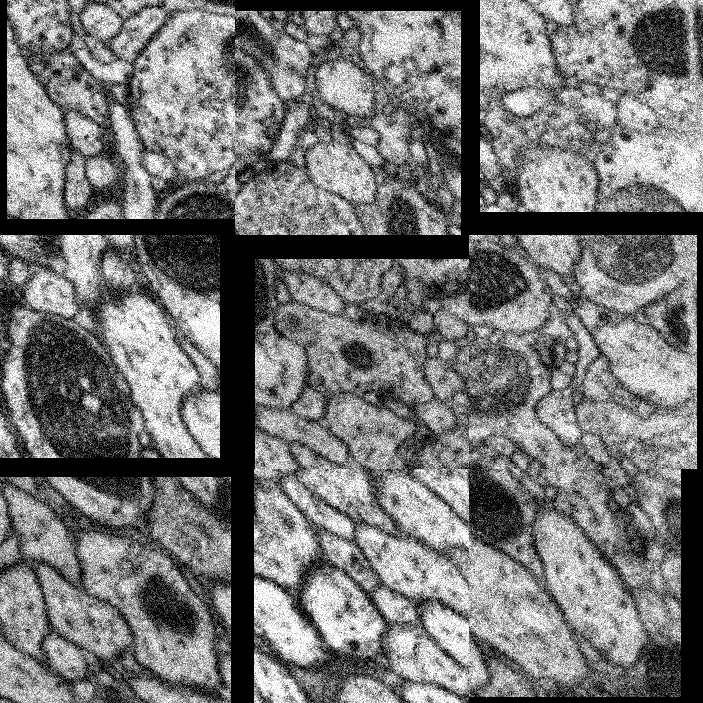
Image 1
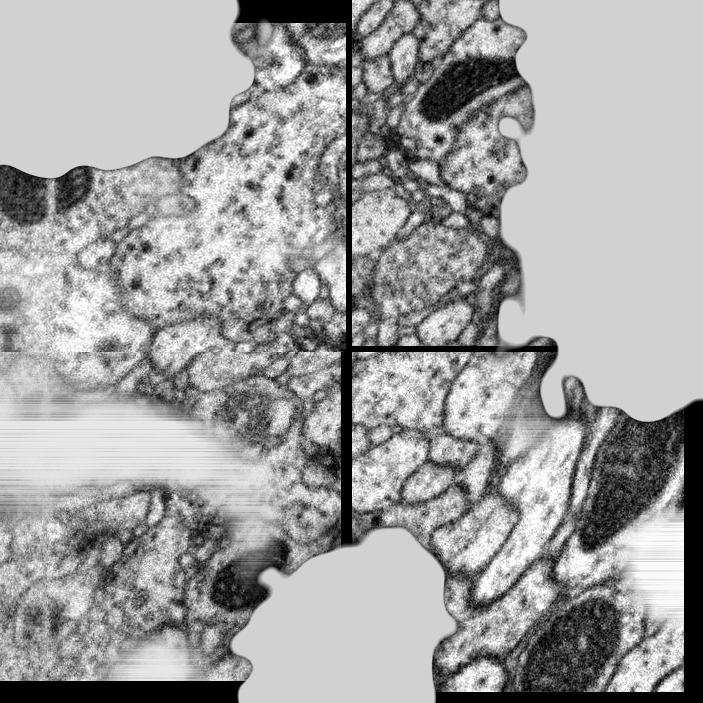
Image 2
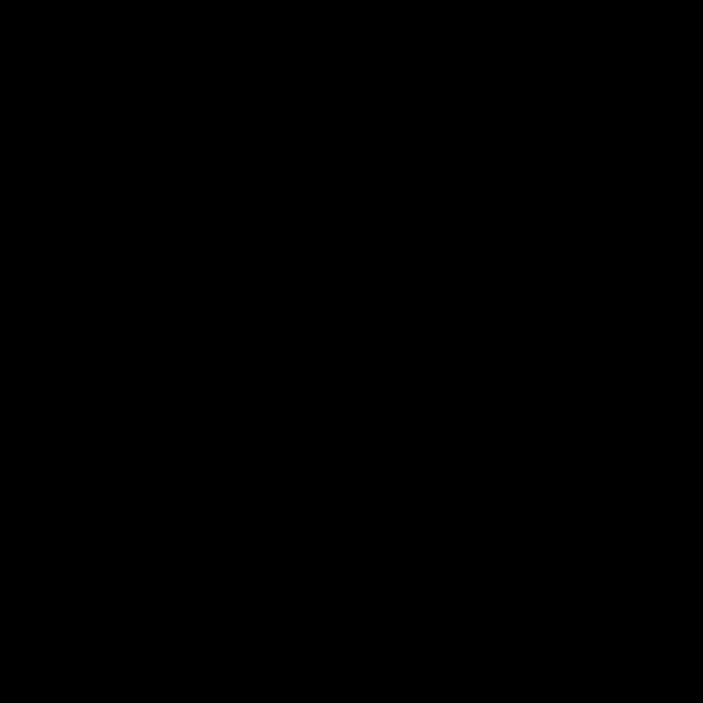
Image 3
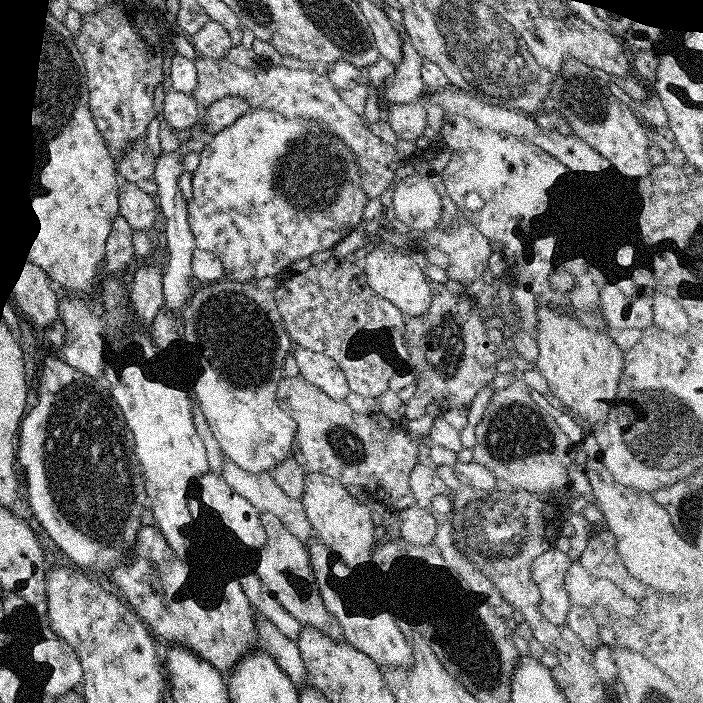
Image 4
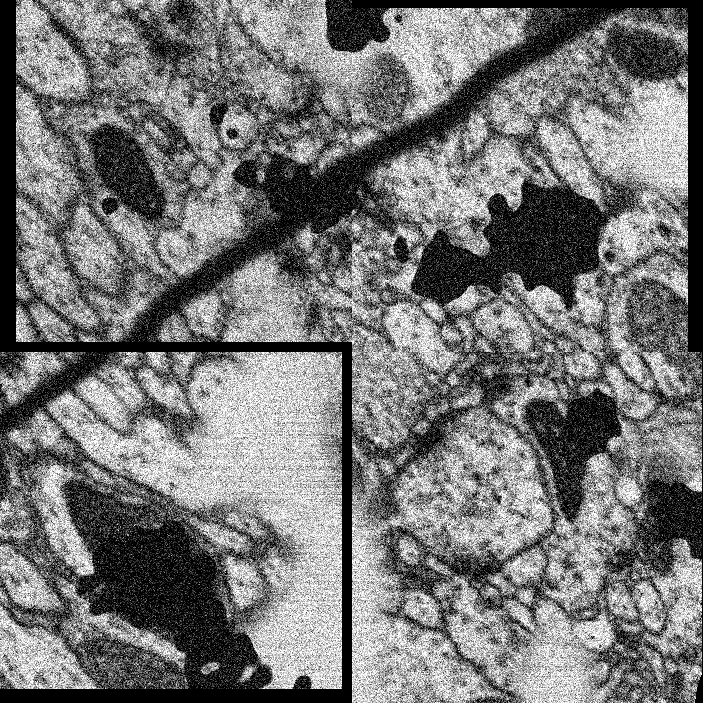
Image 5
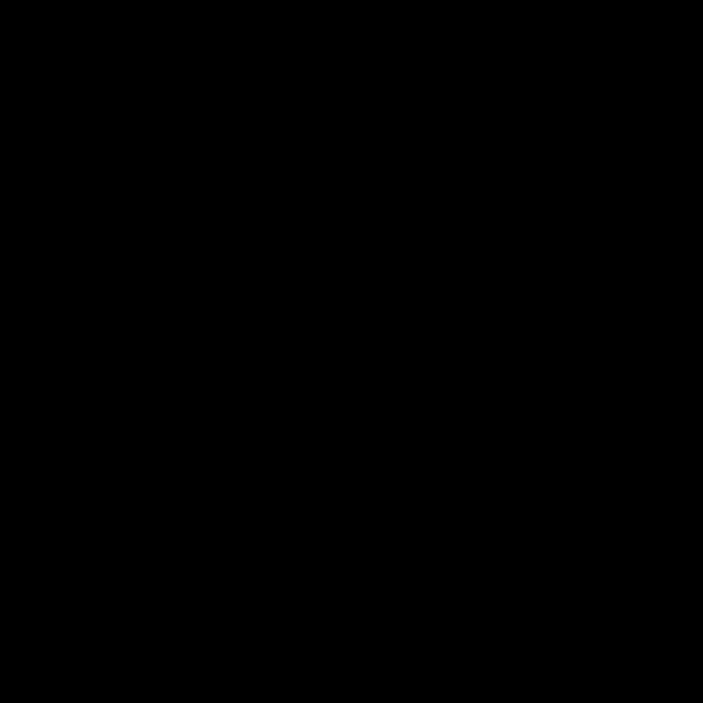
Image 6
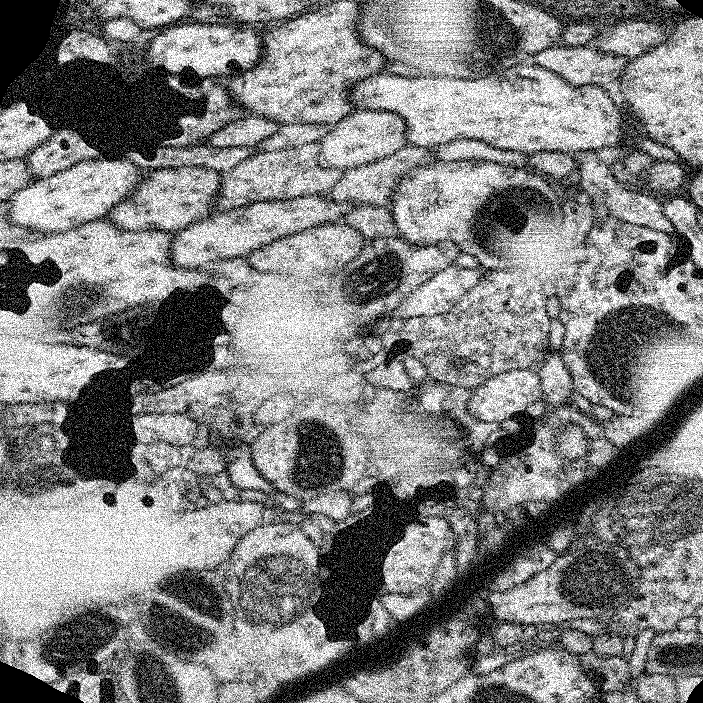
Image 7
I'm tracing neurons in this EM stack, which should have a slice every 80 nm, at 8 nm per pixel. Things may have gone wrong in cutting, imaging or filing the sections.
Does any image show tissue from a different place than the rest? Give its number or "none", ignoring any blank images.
none

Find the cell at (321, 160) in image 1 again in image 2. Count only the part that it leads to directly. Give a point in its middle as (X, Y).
(370, 224)

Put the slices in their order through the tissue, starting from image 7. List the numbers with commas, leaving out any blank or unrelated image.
7, 4, 1, 5, 2

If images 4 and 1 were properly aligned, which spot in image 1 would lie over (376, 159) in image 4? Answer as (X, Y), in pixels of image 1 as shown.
(290, 55)

